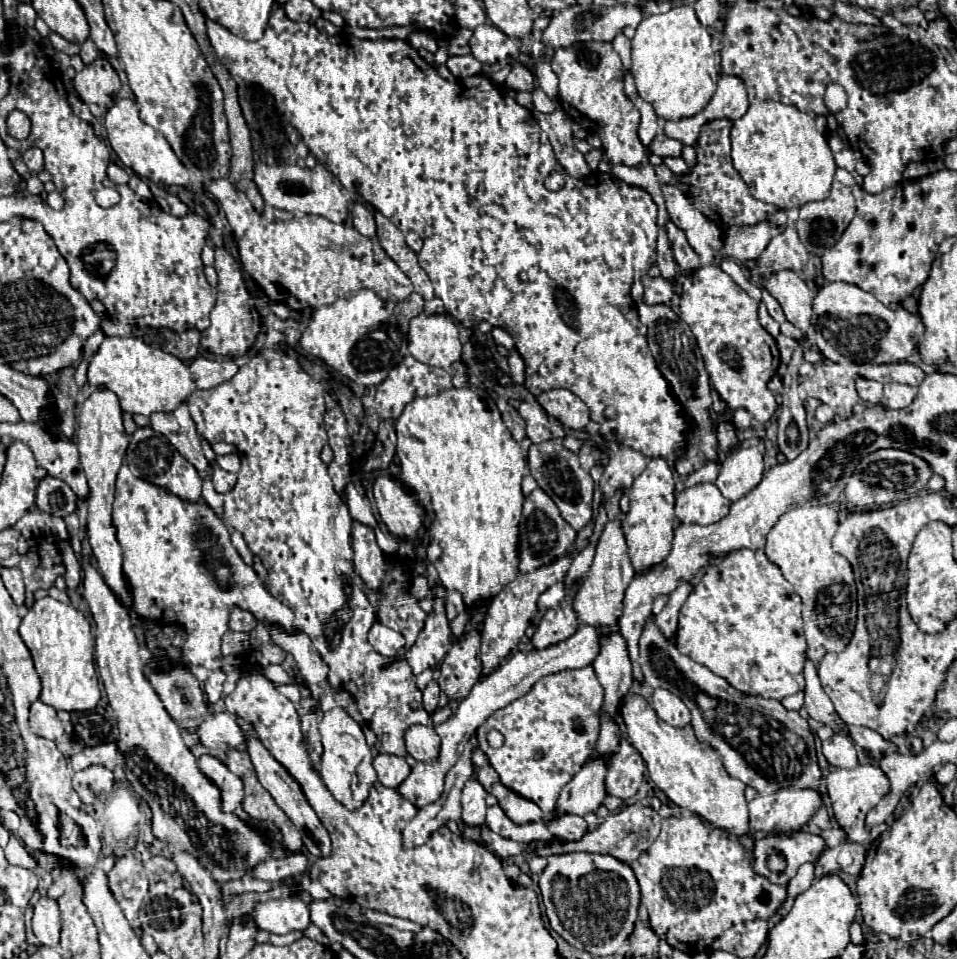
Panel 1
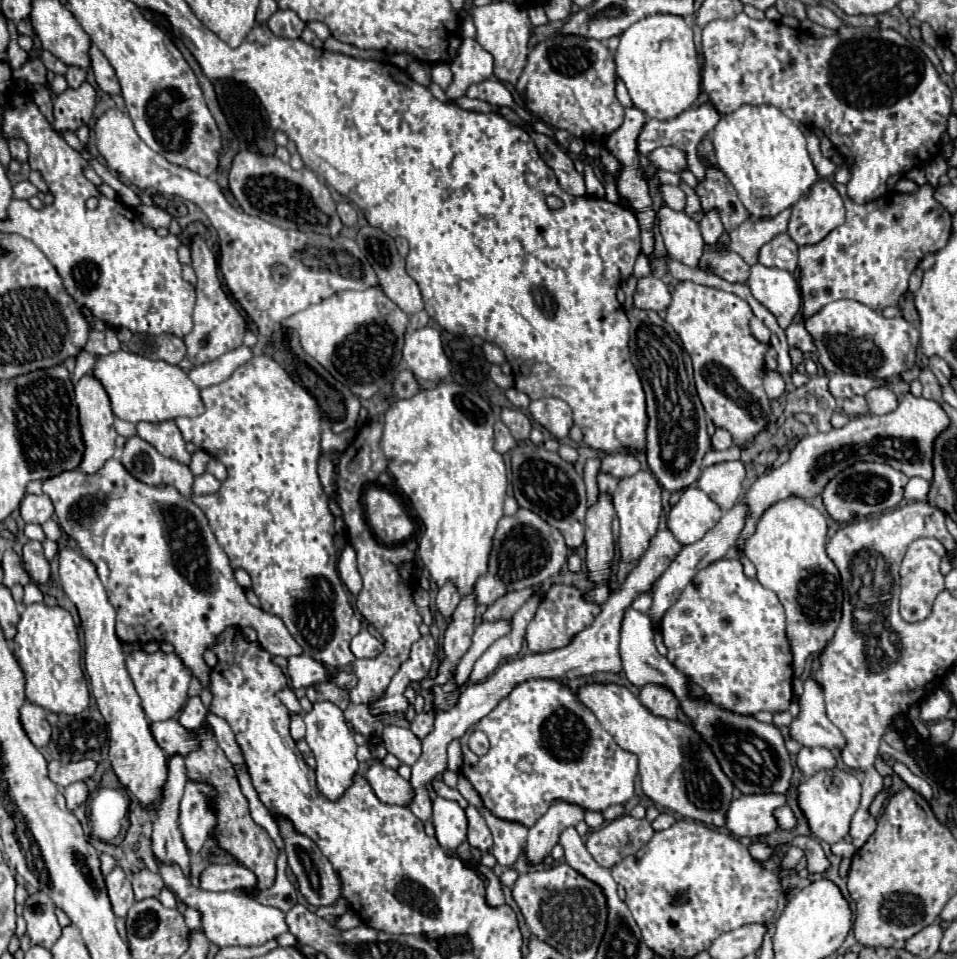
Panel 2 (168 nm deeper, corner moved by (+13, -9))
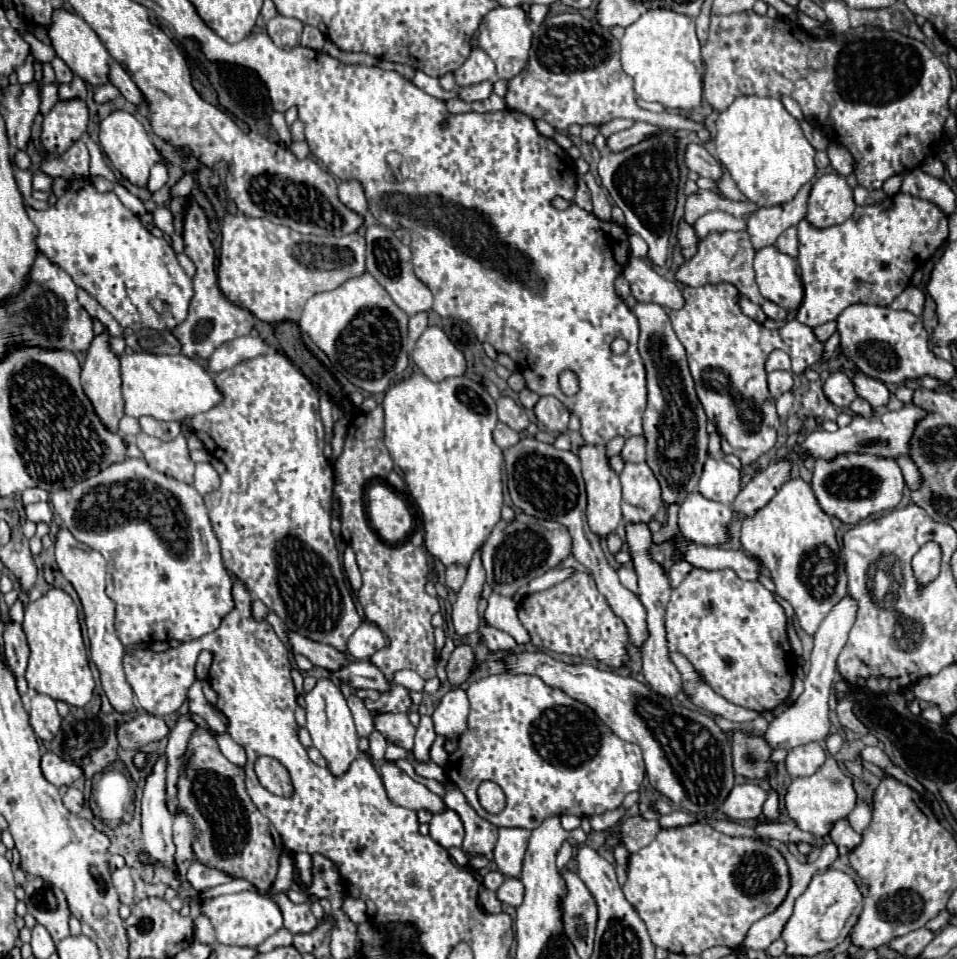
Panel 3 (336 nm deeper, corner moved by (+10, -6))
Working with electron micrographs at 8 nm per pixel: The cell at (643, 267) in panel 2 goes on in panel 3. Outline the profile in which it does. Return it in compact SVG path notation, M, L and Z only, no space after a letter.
M627 229L627 235L629 235L631 255L633 255L633 257L639 257L639 259L647 259L647 245L645 245L645 241L643 241L635 231L629 231L629 229Z

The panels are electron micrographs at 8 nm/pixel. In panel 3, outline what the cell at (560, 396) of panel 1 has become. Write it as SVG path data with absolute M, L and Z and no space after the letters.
M541 397L535 405L535 415L549 433L565 433L569 423L569 411L557 397Z

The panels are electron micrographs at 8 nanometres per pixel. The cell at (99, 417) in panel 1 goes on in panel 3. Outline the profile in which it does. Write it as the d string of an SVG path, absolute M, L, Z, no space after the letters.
M107 329L101 335L95 335L95 339L87 351L87 359L85 359L83 371L81 371L81 385L85 389L85 395L91 399L95 413L101 417L101 421L107 425L107 429L117 431L117 423L125 415L123 397L121 397L121 365L119 365L119 357L109 349Z

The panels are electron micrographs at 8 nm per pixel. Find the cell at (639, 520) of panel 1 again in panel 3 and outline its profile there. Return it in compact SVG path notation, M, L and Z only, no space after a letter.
M627 461L621 471L623 487L623 519L649 523L657 509L663 505L661 487L647 463Z

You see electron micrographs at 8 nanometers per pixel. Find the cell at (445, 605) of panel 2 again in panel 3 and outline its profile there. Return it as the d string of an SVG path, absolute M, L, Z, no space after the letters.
M449 565L447 567L447 587L451 591L459 591L463 581L467 575L467 567L465 565Z

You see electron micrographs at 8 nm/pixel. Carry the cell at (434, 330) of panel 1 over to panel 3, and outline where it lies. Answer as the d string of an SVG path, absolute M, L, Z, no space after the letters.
M427 327L425 333L417 339L413 361L431 381L463 375L467 369L465 355L439 327Z

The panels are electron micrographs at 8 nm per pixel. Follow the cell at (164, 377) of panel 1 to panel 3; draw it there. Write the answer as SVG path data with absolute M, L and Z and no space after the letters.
M125 353L121 359L123 399L125 413L131 417L151 415L161 421L185 421L197 413L209 411L223 401L213 375L197 361L185 355L151 355L151 353Z

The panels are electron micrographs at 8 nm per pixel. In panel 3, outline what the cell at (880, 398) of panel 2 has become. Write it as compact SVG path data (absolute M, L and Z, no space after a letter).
M855 369L855 375L853 375L851 381L853 381L853 385L855 385L855 393L857 393L861 399L869 401L869 403L873 405L873 409L877 409L877 407L881 407L881 405L887 405L891 393L889 393L889 389L885 387L885 383L881 383L881 381L877 381L877 379L873 379L873 377L857 371L857 369Z

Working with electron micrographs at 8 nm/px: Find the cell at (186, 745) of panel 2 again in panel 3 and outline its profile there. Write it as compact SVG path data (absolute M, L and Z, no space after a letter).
M139 713L127 723L117 725L117 739L125 751L137 751L151 741L159 741L169 735L169 729L161 717Z

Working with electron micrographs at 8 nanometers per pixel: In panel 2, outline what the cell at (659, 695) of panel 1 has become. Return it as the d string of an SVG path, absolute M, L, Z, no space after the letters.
M648 684L640 690L640 702L654 712L654 716L662 716L668 720L678 718L678 700L666 688L658 688L656 684Z

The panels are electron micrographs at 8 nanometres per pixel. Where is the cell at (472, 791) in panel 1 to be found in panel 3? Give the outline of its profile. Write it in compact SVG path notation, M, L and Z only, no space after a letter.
M447 809L441 815L433 815L433 819L429 823L429 837L433 841L437 841L441 847L445 847L445 849L461 847L463 835L465 835L465 831L463 831L461 819L451 809Z

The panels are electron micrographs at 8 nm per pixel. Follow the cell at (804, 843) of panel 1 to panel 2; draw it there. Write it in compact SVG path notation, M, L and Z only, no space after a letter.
M794 846L788 848L788 852L784 854L784 858L778 864L778 870L792 870L792 868L796 868L796 864L802 860L802 856L804 856L804 852L800 848L794 848Z

